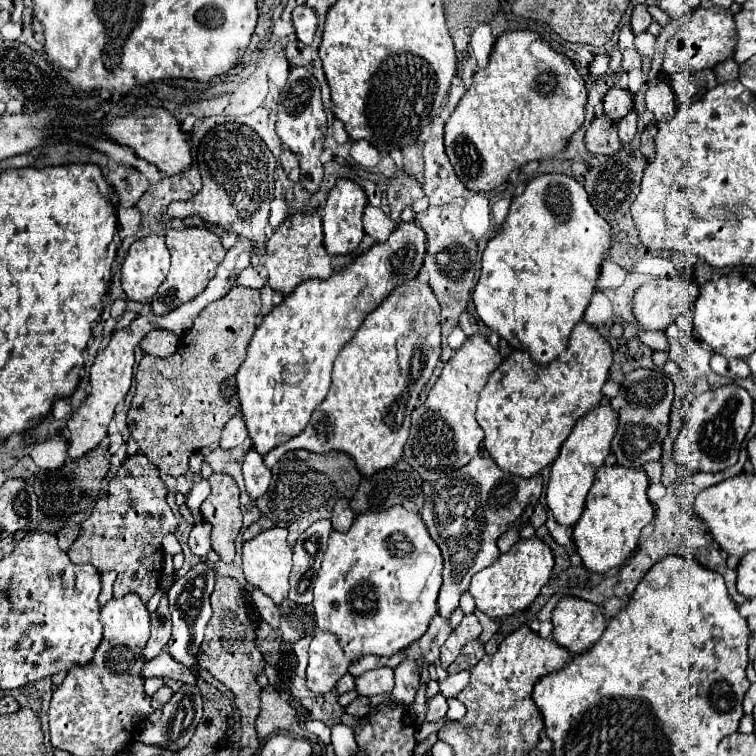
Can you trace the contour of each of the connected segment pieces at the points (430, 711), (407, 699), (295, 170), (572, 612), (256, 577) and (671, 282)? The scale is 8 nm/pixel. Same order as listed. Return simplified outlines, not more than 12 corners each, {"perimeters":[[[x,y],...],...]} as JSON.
{"perimeters":[[[439,693],[427,703],[427,721],[447,713],[447,699]],[[417,661],[395,667],[391,699],[411,707],[419,687]],[[291,151],[281,153],[283,171],[299,181],[299,163]],[[563,597],[553,639],[573,655],[605,631],[595,603]],[[287,529],[243,545],[247,583],[275,605],[289,593]],[[687,275],[655,279],[635,291],[633,317],[665,331],[691,309]]]}

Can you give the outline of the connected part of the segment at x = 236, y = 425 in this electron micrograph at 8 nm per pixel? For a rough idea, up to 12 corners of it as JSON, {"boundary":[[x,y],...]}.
{"boundary":[[241,415],[225,425],[221,449],[231,449],[247,439]]}

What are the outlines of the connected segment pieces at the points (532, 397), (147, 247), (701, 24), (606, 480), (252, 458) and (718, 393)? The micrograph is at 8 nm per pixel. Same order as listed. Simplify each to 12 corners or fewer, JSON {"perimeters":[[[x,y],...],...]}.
{"perimeters":[[[585,321],[545,367],[513,351],[477,401],[483,447],[533,477],[601,403],[613,349]],[[165,237],[135,241],[121,269],[131,301],[149,303],[169,271]],[[699,5],[669,39],[663,69],[691,75],[733,57],[729,9]],[[597,469],[573,525],[583,565],[621,567],[655,517],[643,469]],[[257,451],[243,463],[245,487],[251,499],[259,499],[271,481]],[[737,385],[681,407],[673,461],[725,471],[753,421]]]}

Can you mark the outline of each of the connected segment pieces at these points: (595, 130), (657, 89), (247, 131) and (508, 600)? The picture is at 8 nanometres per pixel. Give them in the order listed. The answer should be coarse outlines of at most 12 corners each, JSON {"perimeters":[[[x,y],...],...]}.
{"perimeters":[[[605,115],[585,131],[593,155],[615,155],[621,149],[617,125]],[[659,81],[647,89],[647,109],[655,119],[675,115],[675,93]],[[247,125],[197,147],[203,187],[167,207],[265,253],[275,157]],[[521,539],[473,575],[491,619],[527,609],[549,583],[553,553]]]}

